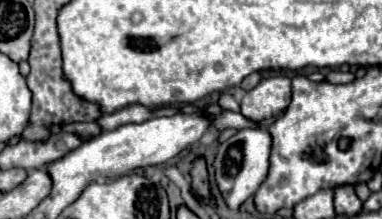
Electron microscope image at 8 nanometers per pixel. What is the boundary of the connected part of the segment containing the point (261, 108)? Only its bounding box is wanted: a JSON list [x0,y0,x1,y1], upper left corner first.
[242,77,290,121]

